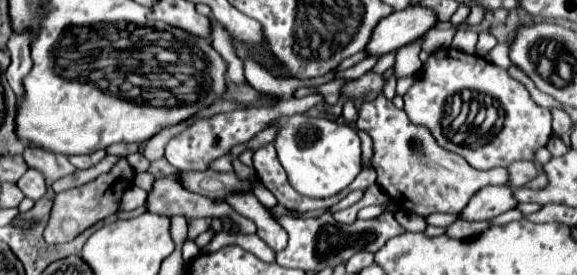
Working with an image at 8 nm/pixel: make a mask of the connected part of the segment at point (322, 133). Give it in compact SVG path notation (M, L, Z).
M305 113L301 115L293 115L293 117L279 117L277 121L271 121L269 127L279 127L277 135L275 135L275 149L279 155L279 161L283 165L283 169L287 171L287 175L291 177L291 185L307 195L307 197L331 197L337 195L339 191L343 191L355 177L357 173L361 173L361 141L359 135L353 127L349 125L337 125L329 119L315 119L315 117L307 117Z

